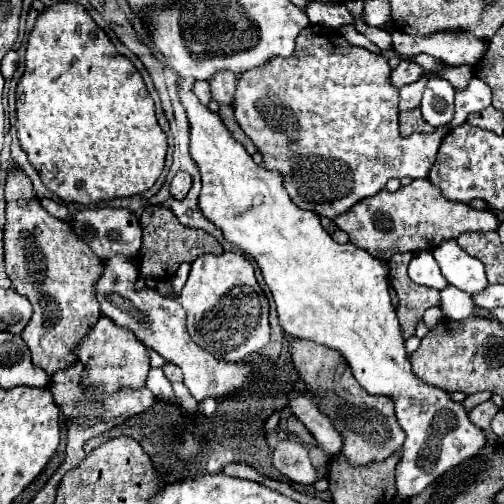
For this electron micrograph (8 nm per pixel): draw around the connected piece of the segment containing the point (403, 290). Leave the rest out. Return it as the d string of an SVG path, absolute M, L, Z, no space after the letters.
M402 252L392 256L388 262L390 268L390 284L398 294L400 304L396 306L396 314L400 320L400 326L404 330L404 338L414 336L416 320L422 318L422 314L430 306L440 306L440 292L436 288L418 286L408 278L408 264L412 260L412 252Z

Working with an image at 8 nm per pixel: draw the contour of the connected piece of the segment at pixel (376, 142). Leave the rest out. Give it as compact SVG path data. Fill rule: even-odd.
M310 24L296 38L296 50L294 50L292 56L270 60L264 68L254 68L252 72L246 72L244 76L240 76L238 86L236 86L236 96L234 96L236 120L238 120L240 128L246 132L246 136L254 142L254 146L258 148L258 152L262 154L264 168L266 170L278 170L282 174L284 188L288 190L288 194L296 202L296 206L300 206L304 210L312 210L318 216L334 218L334 216L340 216L342 212L350 210L362 198L368 198L368 196L374 196L376 192L380 192L390 178L400 178L400 180L402 178L412 178L412 180L416 180L416 178L426 178L428 176L428 172L430 172L430 168L432 168L432 164L436 160L440 142L444 138L444 126L440 126L432 134L412 134L408 138L402 138L400 132L398 132L398 112L396 112L398 88L392 88L392 84L388 80L390 72L392 70L388 66L388 60L382 54L372 54L366 48L360 48L360 46L350 44L348 40L344 40L344 36L340 34L340 30Z

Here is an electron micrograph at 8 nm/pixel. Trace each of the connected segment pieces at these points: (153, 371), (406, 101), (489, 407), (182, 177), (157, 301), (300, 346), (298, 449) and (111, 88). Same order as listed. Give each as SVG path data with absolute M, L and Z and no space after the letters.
M150 368L150 374L146 378L146 388L150 388L154 392L156 398L166 400L166 402L176 402L176 398L172 396L172 386L168 384L164 372L160 368Z
M422 76L420 80L400 88L398 110L414 110L420 106L420 92L424 92L424 80L426 80L426 76Z
M488 400L488 402L482 402L482 404L474 406L474 408L468 412L468 416L470 416L470 420L472 420L478 428L490 430L490 422L492 422L492 418L496 416L496 412L498 412L496 404L494 404L492 400Z
M178 172L178 174L172 178L170 194L172 194L174 198L184 200L186 194L188 194L188 190L190 190L190 186L192 186L192 178L190 178L190 174L186 174L186 172Z
M116 254L104 264L104 272L96 282L96 300L100 302L100 310L104 316L112 318L114 324L126 326L134 332L134 336L156 350L162 358L182 368L184 374L184 386L190 390L190 394L202 402L204 398L222 398L236 390L250 388L254 380L254 368L244 364L228 364L222 360L212 358L212 354L204 352L186 332L186 316L184 308L178 304L176 298L166 298L156 290L150 288L136 288L138 280L138 262L134 258L128 258L124 254Z
M294 340L292 344L294 346L290 354L294 366L300 372L300 378L306 382L306 386L318 394L322 410L336 424L336 428L340 428L344 436L342 456L352 466L366 466L372 462L386 460L394 452L402 452L404 430L396 420L392 400L388 400L386 396L366 394L338 352L332 352L330 348L306 340Z
M284 438L274 450L274 466L296 484L314 484L316 468L308 460L308 448L296 438Z
M60 2L54 4L50 8L46 8L30 38L28 38L28 48L26 48L26 70L24 76L18 82L16 88L16 130L18 130L18 140L20 146L26 150L30 164L38 170L44 186L54 192L60 200L64 202L78 202L78 204L98 204L98 202L106 202L112 198L128 198L128 196L136 196L142 194L146 190L150 190L154 186L154 182L158 180L158 176L162 174L164 168L164 158L166 158L166 150L168 150L168 140L166 134L162 132L160 124L156 122L154 116L154 102L146 90L146 84L142 80L142 76L138 74L138 70L134 68L134 64L118 54L118 50L114 48L114 44L110 42L110 38L106 36L106 32L92 20L92 16L86 12L84 6L76 4L76 2Z

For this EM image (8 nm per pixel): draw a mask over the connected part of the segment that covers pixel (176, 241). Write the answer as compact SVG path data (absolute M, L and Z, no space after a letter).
M148 206L142 216L140 224L144 230L144 244L140 250L140 276L154 276L158 280L170 280L176 274L176 268L182 262L192 262L196 256L204 252L222 252L222 244L204 230L186 228L178 222L174 212L166 206Z

